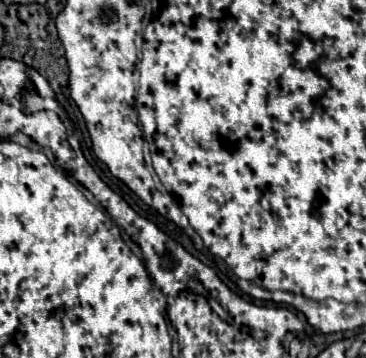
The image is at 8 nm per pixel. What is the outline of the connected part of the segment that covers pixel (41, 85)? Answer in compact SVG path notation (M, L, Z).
M30 71L32 73L32 81L34 81L34 85L36 85L36 91L38 91L38 95L40 97L52 97L54 96L54 91L50 89L50 85L48 85L48 81L38 73L38 71Z

